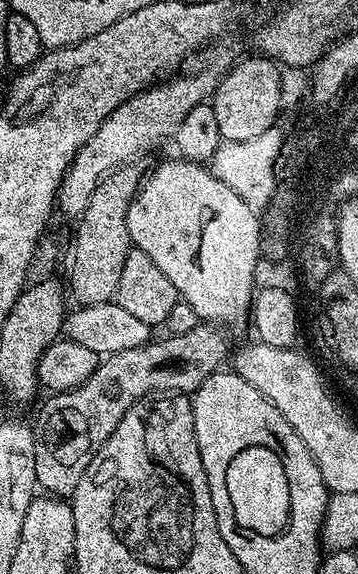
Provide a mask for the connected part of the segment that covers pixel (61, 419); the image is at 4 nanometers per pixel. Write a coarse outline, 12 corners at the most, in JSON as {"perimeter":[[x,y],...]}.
{"perimeter":[[213,324],[107,354],[33,423],[37,489],[69,499],[124,412],[193,395]]}

